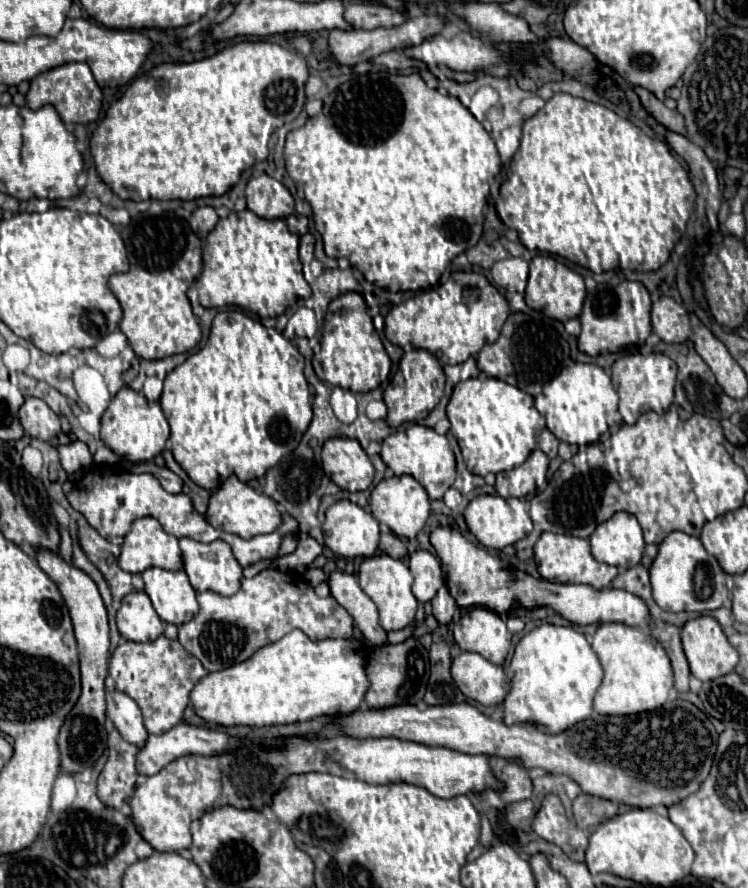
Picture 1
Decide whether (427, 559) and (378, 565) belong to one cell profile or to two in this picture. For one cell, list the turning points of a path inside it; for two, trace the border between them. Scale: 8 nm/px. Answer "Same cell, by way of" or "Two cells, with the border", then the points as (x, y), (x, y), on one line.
Two cells, with the border (406, 560), (414, 578), (412, 593), (419, 604)

